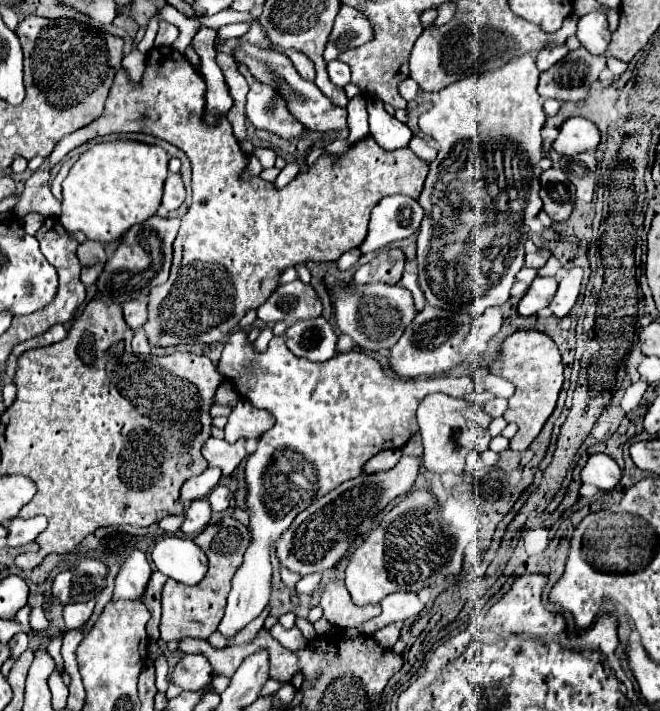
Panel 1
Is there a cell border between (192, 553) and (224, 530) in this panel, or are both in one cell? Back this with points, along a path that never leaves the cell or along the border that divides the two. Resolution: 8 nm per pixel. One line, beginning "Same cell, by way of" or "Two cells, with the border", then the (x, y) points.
Two cells, with the border (169, 579), (193, 586), (206, 577), (209, 560), (205, 550), (202, 550), (202, 547), (198, 546), (194, 539)

